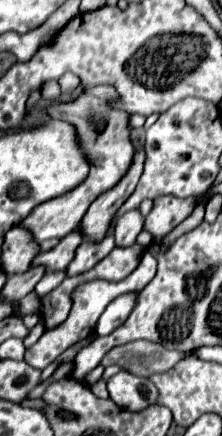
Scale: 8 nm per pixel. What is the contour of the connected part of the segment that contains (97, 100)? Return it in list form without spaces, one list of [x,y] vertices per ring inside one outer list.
[[[90,88],[88,92],[82,92],[74,102],[68,104],[54,104],[48,112],[50,116],[58,120],[66,120],[76,126],[76,132],[80,132],[80,142],[84,144],[84,150],[88,152],[88,158],[92,160],[92,172],[88,178],[76,186],[72,192],[58,196],[56,200],[48,200],[48,204],[36,206],[22,222],[20,226],[32,234],[36,244],[42,244],[48,238],[64,238],[70,232],[74,232],[80,226],[82,216],[86,214],[88,206],[106,190],[114,188],[128,168],[132,166],[134,160],[134,146],[130,138],[130,128],[128,128],[128,114],[114,110],[108,106],[108,100],[116,98],[116,92],[110,88]]]

